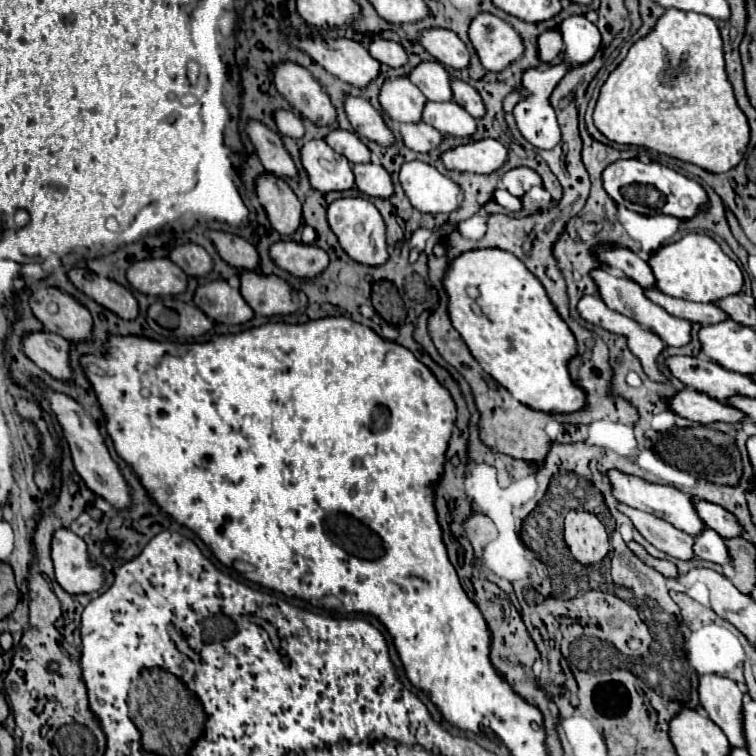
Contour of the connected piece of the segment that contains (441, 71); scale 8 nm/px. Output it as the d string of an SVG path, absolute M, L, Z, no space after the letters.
M435 60L417 64L409 74L409 80L423 92L427 100L453 100L449 78L451 76L445 66Z

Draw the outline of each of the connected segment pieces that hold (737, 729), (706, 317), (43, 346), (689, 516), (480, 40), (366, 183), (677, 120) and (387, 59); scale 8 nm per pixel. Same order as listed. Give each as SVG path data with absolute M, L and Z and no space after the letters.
M703 674L699 676L699 702L709 718L725 732L731 746L745 748L743 744L743 720L739 720L741 712L741 688L723 676Z
M645 288L645 296L653 302L659 304L663 310L667 310L671 316L697 322L697 324L709 324L709 322L721 322L727 320L727 314L719 310L715 304L697 304L689 300L679 300L673 296L667 296L655 288Z
M29 332L23 338L23 352L53 378L71 378L69 342L65 338L53 332Z
M617 468L607 470L607 478L609 478L609 484L611 484L611 492L613 492L613 496L615 496L619 502L623 502L623 504L627 504L627 506L631 506L631 508L649 512L649 514L653 514L653 516L657 516L657 518L661 518L661 520L673 524L675 528L679 528L679 530L683 530L683 532L687 532L687 534L691 534L691 536L695 536L697 532L701 532L701 530L705 528L705 524L703 524L703 520L699 520L695 508L691 508L691 496L683 494L683 492L677 490L675 486L647 482L647 480L643 480L643 478L639 478L639 476L625 474L625 472L617 470Z
M479 12L469 24L469 40L487 70L499 72L523 54L521 36L501 18Z
M365 162L365 164L353 164L355 184L361 192L367 196L381 196L389 198L393 194L393 184L389 178L389 172L377 164L377 162Z
M677 8L667 10L647 36L639 38L629 48L623 62L601 86L593 122L599 132L617 144L645 146L671 158L691 162L707 172L727 172L739 164L749 142L749 124L735 102L731 82L727 82L717 22L697 12L685 12Z
M377 38L377 40L371 40L367 44L367 50L369 54L387 64L387 66L403 66L407 62L407 56L405 56L405 50L401 44L395 44L391 40L383 40L383 38Z

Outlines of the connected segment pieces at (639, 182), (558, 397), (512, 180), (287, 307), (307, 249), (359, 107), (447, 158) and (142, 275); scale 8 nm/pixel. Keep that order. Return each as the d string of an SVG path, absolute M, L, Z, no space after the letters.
M627 158L627 160L615 160L611 162L603 174L603 188L605 192L621 206L645 214L645 216L655 216L655 214L669 214L679 220L691 218L697 214L697 208L707 202L705 190L691 178L659 164L659 162L643 162L639 158Z
M501 248L467 250L453 258L447 266L443 288L449 298L447 312L453 328L461 334L481 368L501 386L505 386L513 398L529 408L545 412L575 412L583 408L585 394L571 382L567 372L567 362L571 356L575 356L575 338L555 312L545 288L539 284L539 280L535 280L535 276L531 276L527 266L517 256Z
M517 166L517 168L511 168L503 174L501 178L503 186L513 194L513 196L521 196L525 194L531 186L541 186L541 176L531 170L529 166Z
M241 270L239 280L243 298L259 316L291 314L301 306L307 306L307 296L275 274Z
M279 240L269 250L273 262L299 278L313 278L327 268L329 256L317 246L307 246L293 240Z
M347 94L343 98L343 106L345 106L345 114L347 114L353 130L359 136L365 136L365 138L379 142L383 146L389 146L395 142L391 130L385 126L381 114L369 104L369 100L365 100L361 96Z
M483 138L443 152L441 160L447 170L491 174L507 160L507 148L499 140Z
M149 258L131 264L127 280L135 290L151 296L179 294L187 288L187 274L169 258Z

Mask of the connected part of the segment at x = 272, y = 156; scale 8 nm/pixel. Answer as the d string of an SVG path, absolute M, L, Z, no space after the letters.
M247 120L245 132L247 132L249 140L253 142L257 156L267 172L273 172L275 176L283 176L283 178L291 178L297 174L297 168L295 168L291 156L287 154L287 150L283 148L279 134L269 130L259 120Z

